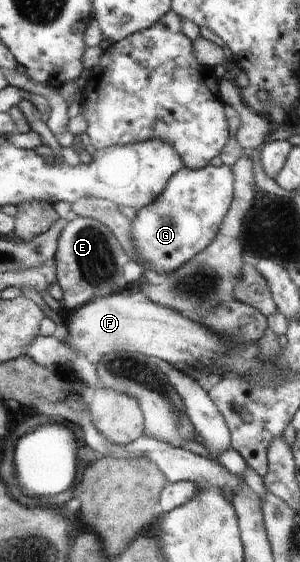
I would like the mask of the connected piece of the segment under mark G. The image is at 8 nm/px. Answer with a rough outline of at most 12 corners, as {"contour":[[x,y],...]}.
{"contour":[[182,168],[137,210],[144,272],[179,271],[212,244],[233,170]]}

